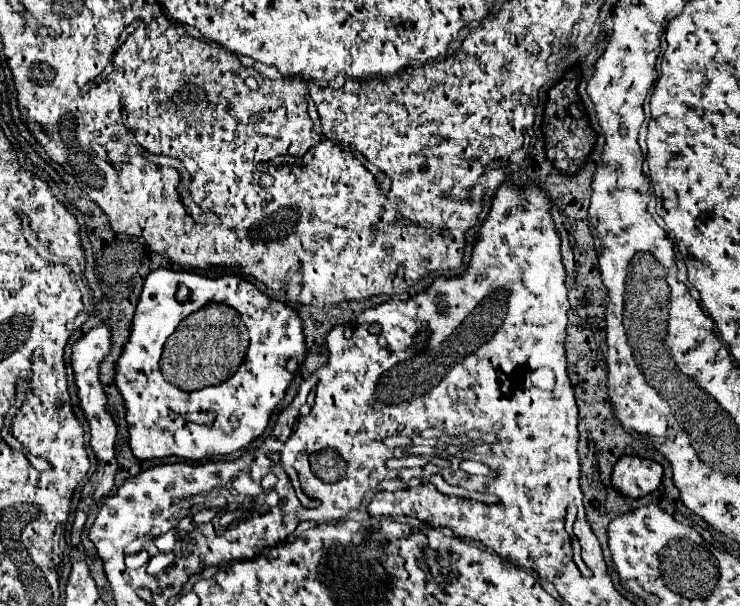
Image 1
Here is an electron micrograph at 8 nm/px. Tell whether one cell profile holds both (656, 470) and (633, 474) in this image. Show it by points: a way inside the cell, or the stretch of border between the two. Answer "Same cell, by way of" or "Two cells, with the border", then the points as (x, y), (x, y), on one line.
Same cell, by way of (646, 474)

